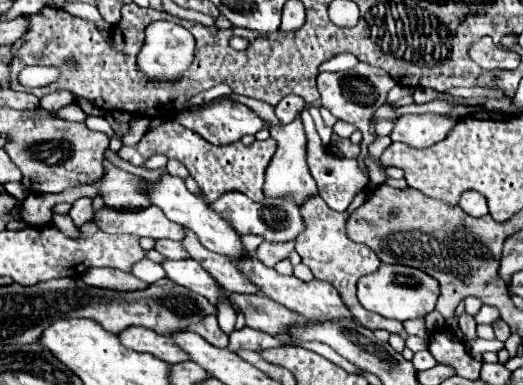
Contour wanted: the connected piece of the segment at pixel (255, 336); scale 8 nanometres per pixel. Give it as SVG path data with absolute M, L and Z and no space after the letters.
M244 327L242 331L234 331L230 333L230 349L238 351L238 349L252 349L252 351L264 351L270 347L284 347L284 341L278 341L272 335L266 335L262 331Z

